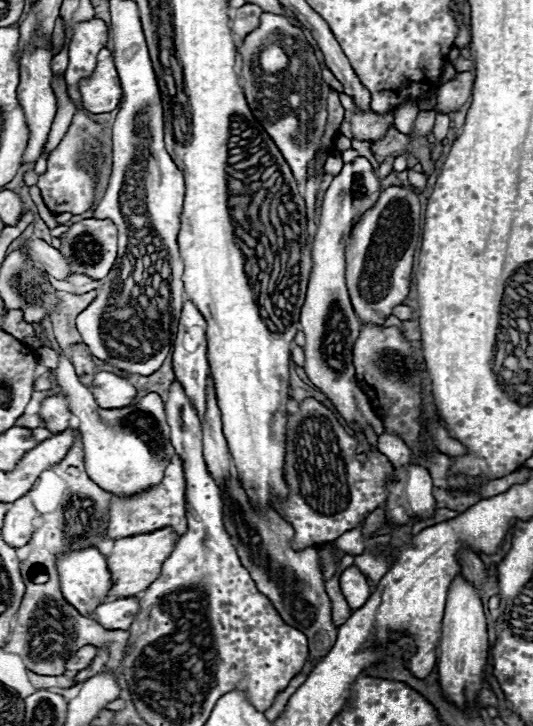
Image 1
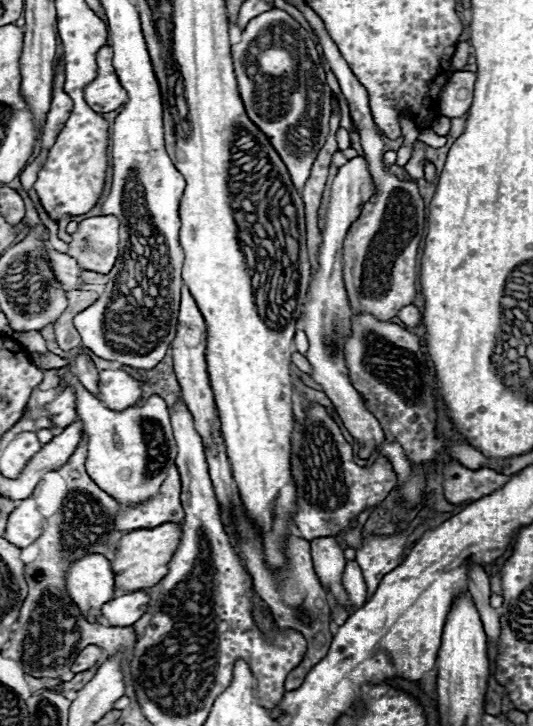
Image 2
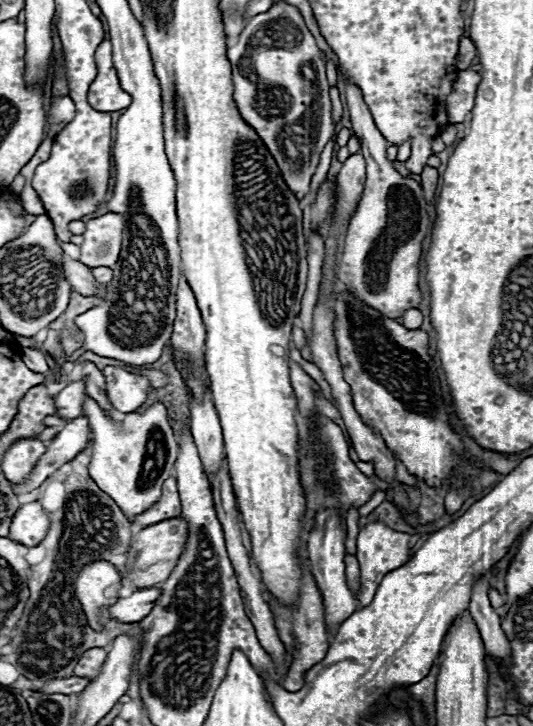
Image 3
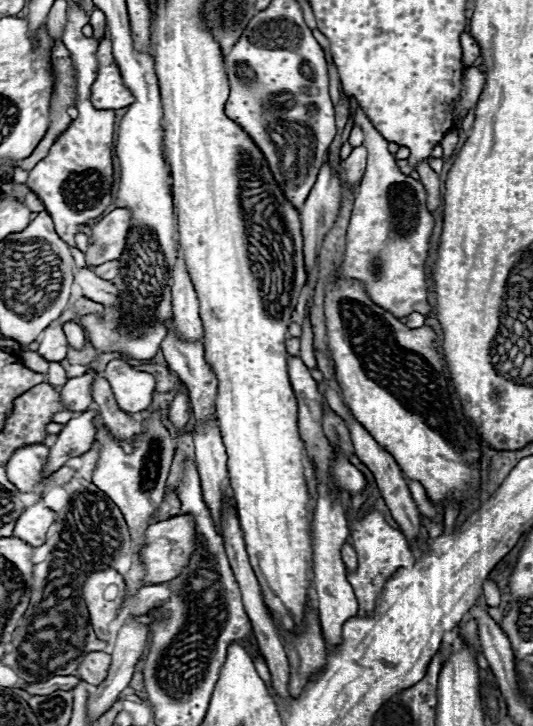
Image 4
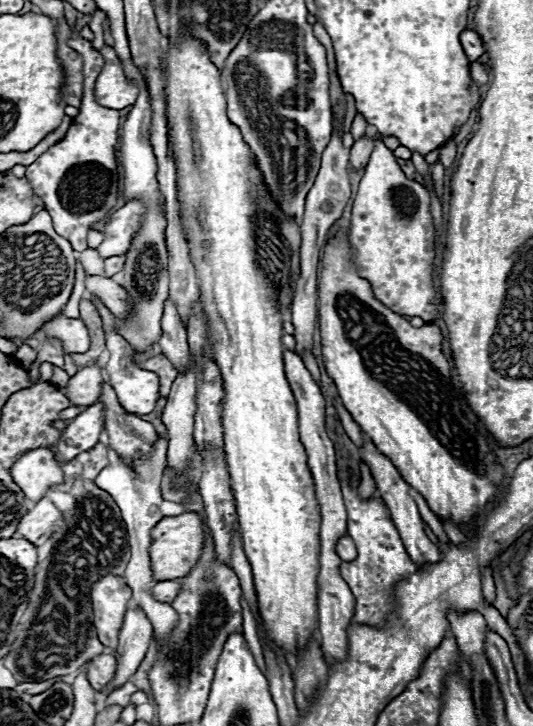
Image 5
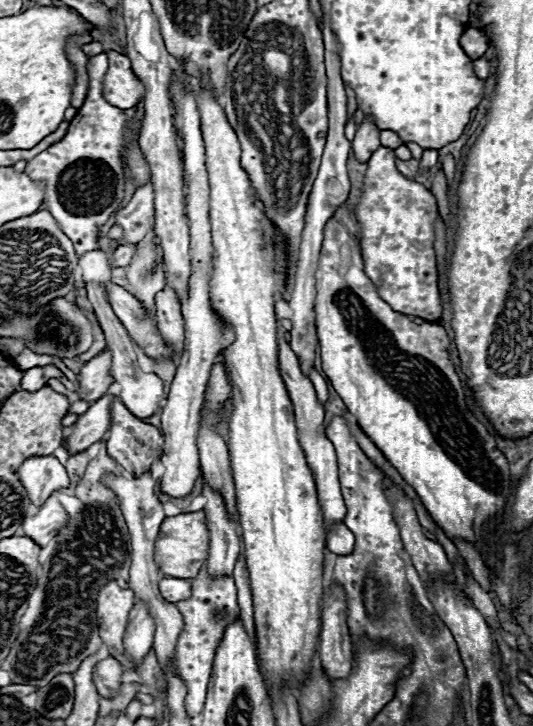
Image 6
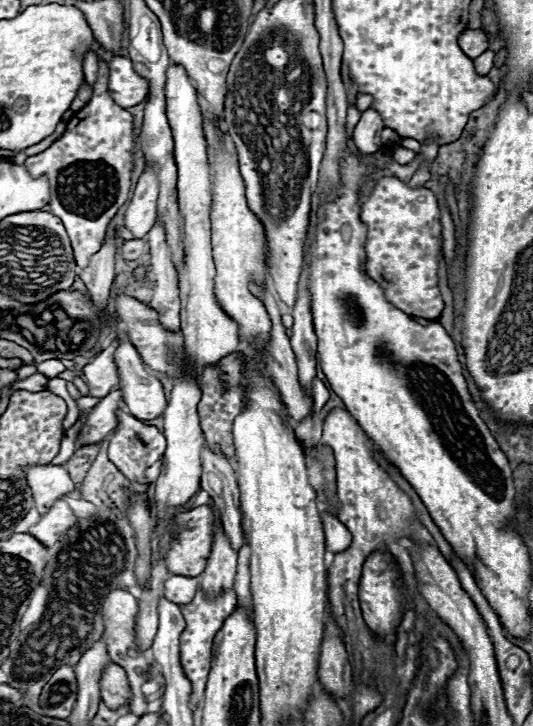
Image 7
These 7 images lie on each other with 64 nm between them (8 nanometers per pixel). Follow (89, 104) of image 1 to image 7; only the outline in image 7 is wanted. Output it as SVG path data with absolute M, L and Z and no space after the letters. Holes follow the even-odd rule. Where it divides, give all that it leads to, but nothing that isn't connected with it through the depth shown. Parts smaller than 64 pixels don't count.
M112 56L108 92L118 106L130 108L130 106L136 106L146 100L148 82L134 72L132 62L128 58Z

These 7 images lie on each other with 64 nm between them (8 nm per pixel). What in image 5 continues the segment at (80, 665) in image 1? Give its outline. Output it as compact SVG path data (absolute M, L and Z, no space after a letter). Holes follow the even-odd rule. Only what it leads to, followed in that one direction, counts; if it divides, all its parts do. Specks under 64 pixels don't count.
M100 654L84 664L84 672L86 672L92 688L100 690L100 688L104 688L104 684L108 684L108 680L112 680L112 676L116 672L116 660L110 654Z

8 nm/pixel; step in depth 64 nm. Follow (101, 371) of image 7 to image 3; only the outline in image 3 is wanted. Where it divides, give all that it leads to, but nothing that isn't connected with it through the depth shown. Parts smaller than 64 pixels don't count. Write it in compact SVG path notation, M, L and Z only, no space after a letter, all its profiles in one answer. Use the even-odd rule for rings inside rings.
M70 382L56 398L54 398L54 406L56 406L56 416L64 418L66 422L78 418L82 414L82 402L84 402L84 382Z

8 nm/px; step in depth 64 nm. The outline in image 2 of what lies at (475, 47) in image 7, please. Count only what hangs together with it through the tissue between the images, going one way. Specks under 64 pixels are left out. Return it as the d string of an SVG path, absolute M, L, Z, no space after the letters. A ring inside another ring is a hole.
M460 42L456 52L454 52L454 58L452 58L452 68L454 70L462 70L462 66L468 64L468 58L470 58L470 44L468 42Z

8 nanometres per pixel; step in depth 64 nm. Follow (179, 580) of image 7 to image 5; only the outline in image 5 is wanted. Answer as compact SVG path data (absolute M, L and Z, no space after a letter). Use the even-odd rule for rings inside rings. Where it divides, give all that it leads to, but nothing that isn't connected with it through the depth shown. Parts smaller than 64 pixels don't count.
M166 580L166 582L156 582L156 586L150 590L150 594L158 600L158 602L166 602L170 604L180 592L180 586L174 580Z

